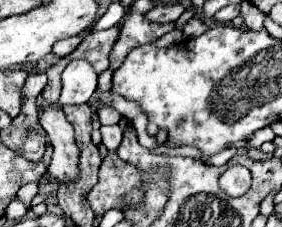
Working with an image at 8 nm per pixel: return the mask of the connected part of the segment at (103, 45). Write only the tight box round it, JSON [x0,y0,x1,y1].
[73,26,117,75]

